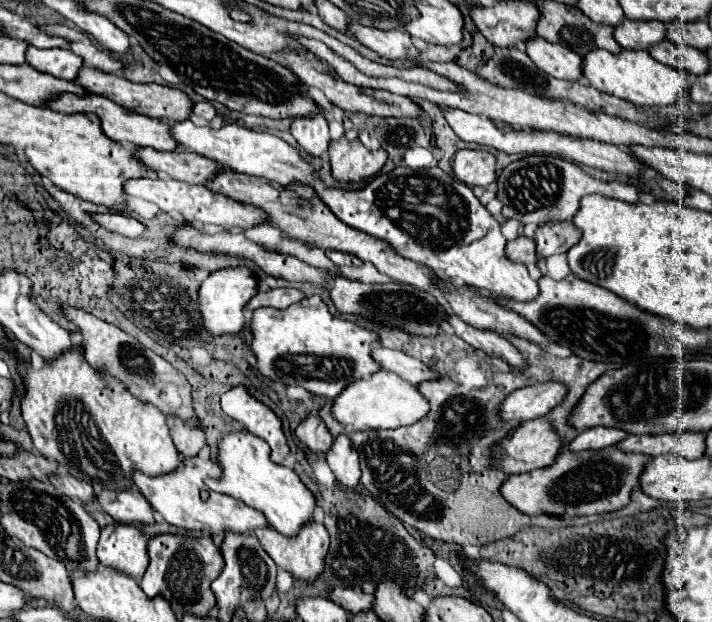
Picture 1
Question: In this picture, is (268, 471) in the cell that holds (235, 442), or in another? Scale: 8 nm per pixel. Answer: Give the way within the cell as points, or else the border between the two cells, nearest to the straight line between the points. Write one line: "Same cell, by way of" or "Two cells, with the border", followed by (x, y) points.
Same cell, by way of (264, 471)

